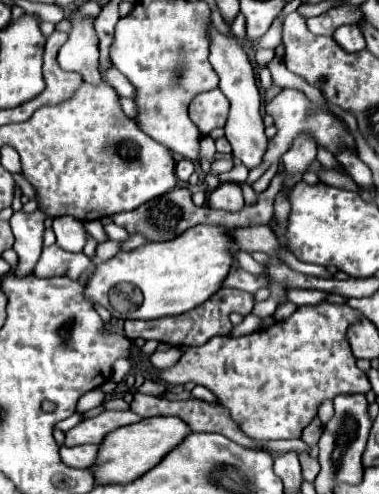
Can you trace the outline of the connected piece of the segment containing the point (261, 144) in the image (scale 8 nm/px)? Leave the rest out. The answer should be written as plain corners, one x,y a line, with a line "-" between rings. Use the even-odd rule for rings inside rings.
209,21
209,47
211,47
209,61
211,61
215,73
221,79
219,89
223,91
223,95
231,103
229,119
227,119
227,125
225,125
225,137
233,147
233,155
237,159
241,159
247,169
259,167
263,163
263,155
267,151
267,137
263,133
265,127
263,127
263,117
259,113
261,97
259,97
259,89
255,85
253,67
247,59
247,53
239,45
239,41
233,35
219,33
211,21

